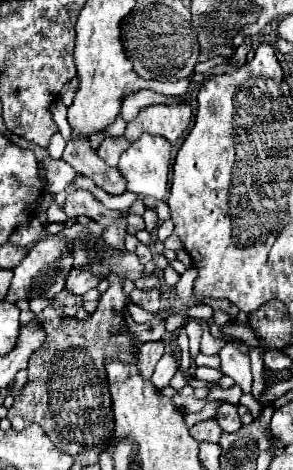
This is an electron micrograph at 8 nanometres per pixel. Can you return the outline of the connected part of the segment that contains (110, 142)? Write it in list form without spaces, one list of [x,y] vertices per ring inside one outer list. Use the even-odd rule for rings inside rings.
[[[121,135],[121,137],[105,137],[103,143],[101,143],[99,149],[97,149],[97,155],[99,155],[105,163],[109,163],[111,167],[117,167],[117,161],[119,161],[121,153],[123,153],[129,145],[131,145],[131,143],[129,143],[129,139],[125,139],[125,135]]]

